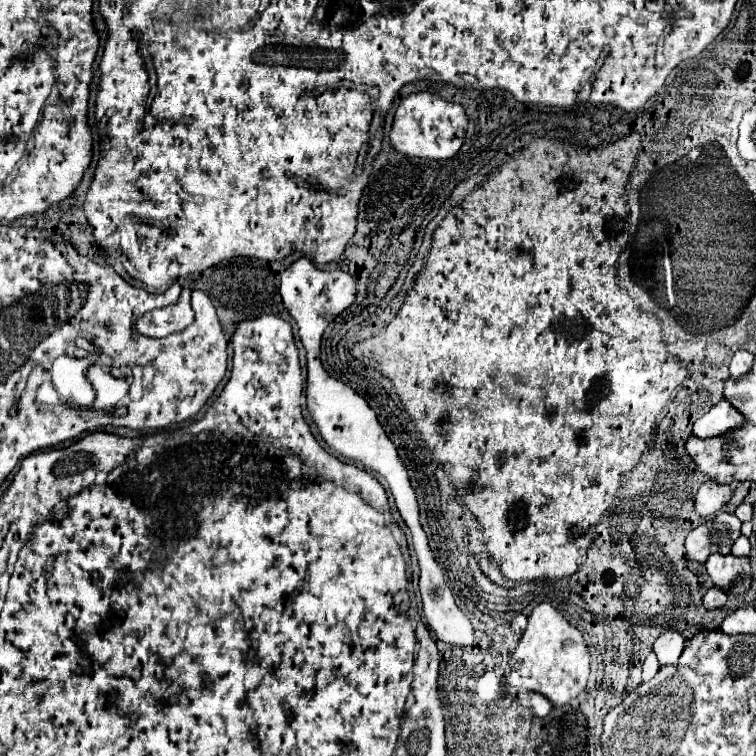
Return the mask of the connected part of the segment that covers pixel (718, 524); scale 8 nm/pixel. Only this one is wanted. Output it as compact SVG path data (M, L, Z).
M722 512L710 522L704 522L702 526L694 528L686 536L686 552L688 558L702 562L708 560L710 554L730 554L732 544L740 536L740 520L734 514Z

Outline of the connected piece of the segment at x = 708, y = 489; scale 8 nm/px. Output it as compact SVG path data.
M704 482L694 498L694 510L698 516L714 516L718 514L734 496L734 490L726 484L716 482Z

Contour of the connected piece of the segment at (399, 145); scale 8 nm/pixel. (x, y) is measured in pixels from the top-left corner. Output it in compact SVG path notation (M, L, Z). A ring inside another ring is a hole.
M416 92L400 102L394 116L394 126L390 130L390 144L396 152L408 158L448 160L460 150L466 124L468 118L460 104L450 104L430 92Z

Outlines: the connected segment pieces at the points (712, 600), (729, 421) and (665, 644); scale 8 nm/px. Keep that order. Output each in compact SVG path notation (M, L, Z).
M712 586L706 596L704 596L704 608L706 610L714 610L714 608L722 608L726 604L726 592L720 592L720 588Z
M720 400L702 418L694 422L694 434L698 438L712 438L724 434L726 430L738 428L742 424L744 424L742 412L736 412L736 408L728 404L728 400Z
M664 632L656 642L654 642L654 654L658 656L660 664L676 664L680 654L684 650L684 638L680 632Z

